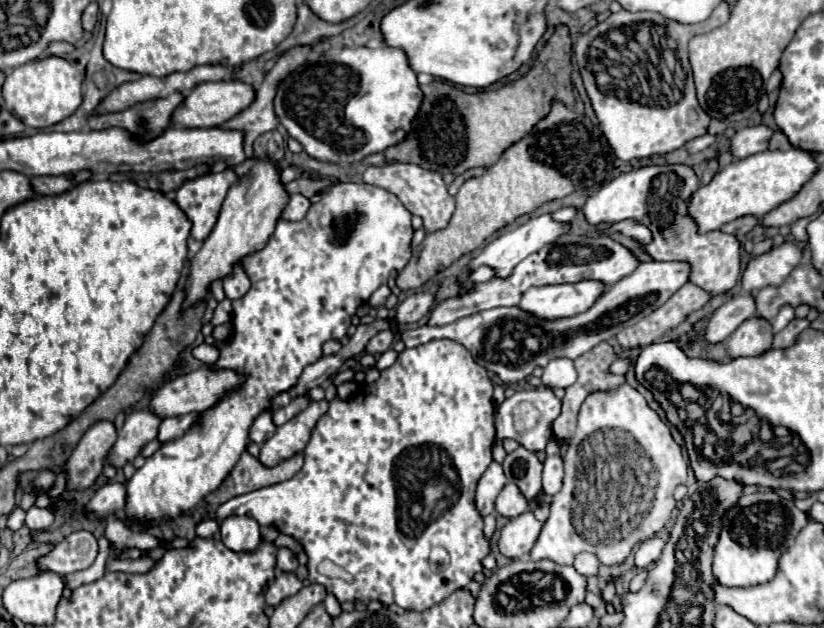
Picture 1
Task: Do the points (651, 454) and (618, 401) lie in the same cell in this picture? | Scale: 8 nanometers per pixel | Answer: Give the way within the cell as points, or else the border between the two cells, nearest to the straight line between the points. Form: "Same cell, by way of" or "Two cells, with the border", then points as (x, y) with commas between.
Same cell, by way of (632, 427)

